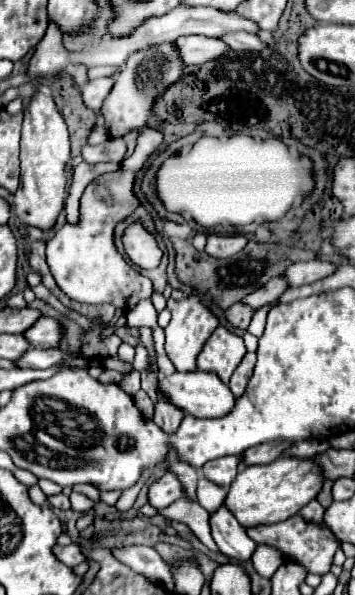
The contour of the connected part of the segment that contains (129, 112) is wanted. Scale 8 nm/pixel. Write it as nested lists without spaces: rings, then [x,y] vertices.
[[[169,42],[141,50],[137,54],[131,54],[131,58],[127,58],[127,68],[119,74],[111,94],[107,96],[107,100],[103,104],[103,116],[107,120],[107,126],[109,126],[113,138],[123,136],[123,134],[131,132],[133,128],[147,124],[155,96],[179,80],[181,66],[183,64],[177,56],[177,50]]]

